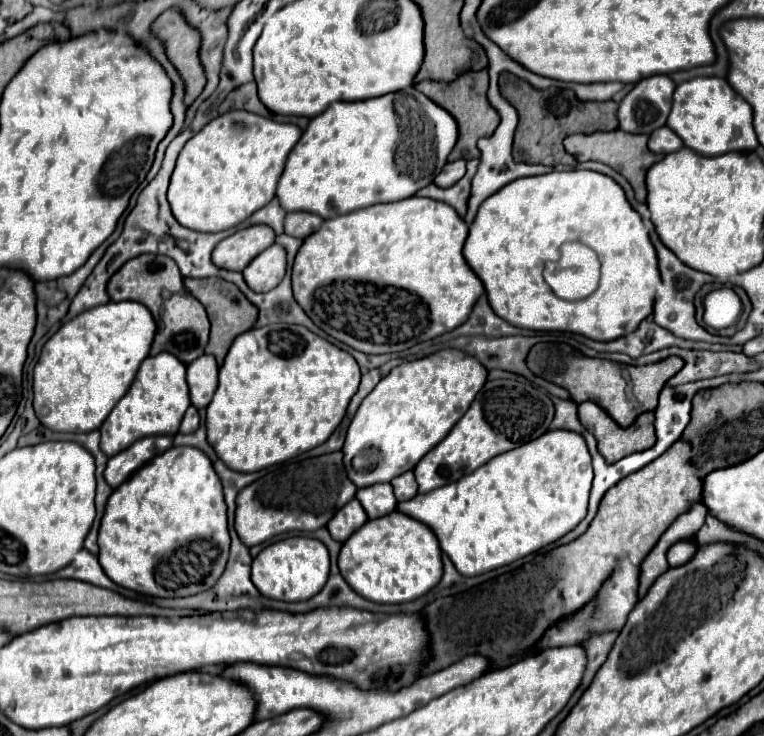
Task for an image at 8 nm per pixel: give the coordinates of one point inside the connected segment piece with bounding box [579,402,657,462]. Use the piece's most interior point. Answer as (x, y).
(615, 442)

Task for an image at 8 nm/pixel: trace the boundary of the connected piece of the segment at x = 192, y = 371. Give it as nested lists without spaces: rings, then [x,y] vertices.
[[[203,354],[201,358],[197,358],[197,362],[191,362],[187,366],[191,404],[195,408],[205,408],[211,402],[213,392],[217,390],[217,372],[217,362],[209,354]]]

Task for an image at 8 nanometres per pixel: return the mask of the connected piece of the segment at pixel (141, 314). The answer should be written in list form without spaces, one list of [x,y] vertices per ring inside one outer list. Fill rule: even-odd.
[[[109,302],[81,312],[67,324],[63,324],[43,346],[41,358],[35,364],[33,392],[35,392],[35,414],[39,422],[53,432],[91,432],[97,430],[115,404],[129,390],[141,362],[149,356],[153,334],[157,326],[151,312],[139,302]]]

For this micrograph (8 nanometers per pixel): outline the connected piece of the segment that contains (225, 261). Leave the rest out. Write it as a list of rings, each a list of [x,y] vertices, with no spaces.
[[[249,226],[221,240],[213,250],[213,264],[225,270],[241,272],[255,256],[275,242],[275,232],[269,226]]]

